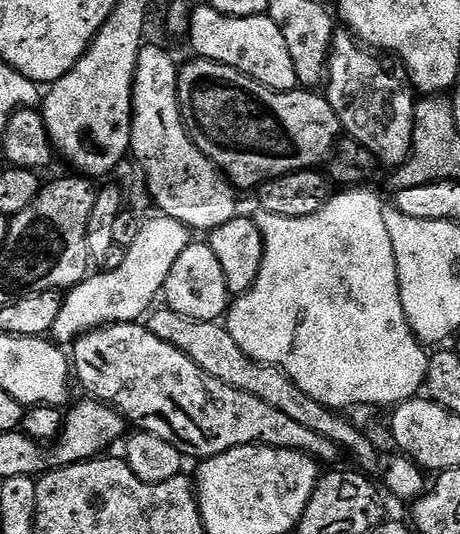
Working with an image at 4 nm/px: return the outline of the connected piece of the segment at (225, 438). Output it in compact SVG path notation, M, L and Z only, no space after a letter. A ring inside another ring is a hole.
M145 323L98 328L78 337L72 351L73 371L76 376L78 372L79 382L93 399L116 409L137 431L172 442L183 457L195 456L195 461L201 462L249 444L303 452L323 465L340 455L338 445L324 438L324 434L316 434L316 430L300 426L276 406L268 406L268 402L260 402L260 398L212 378L188 354L168 346L168 342L160 342Z

